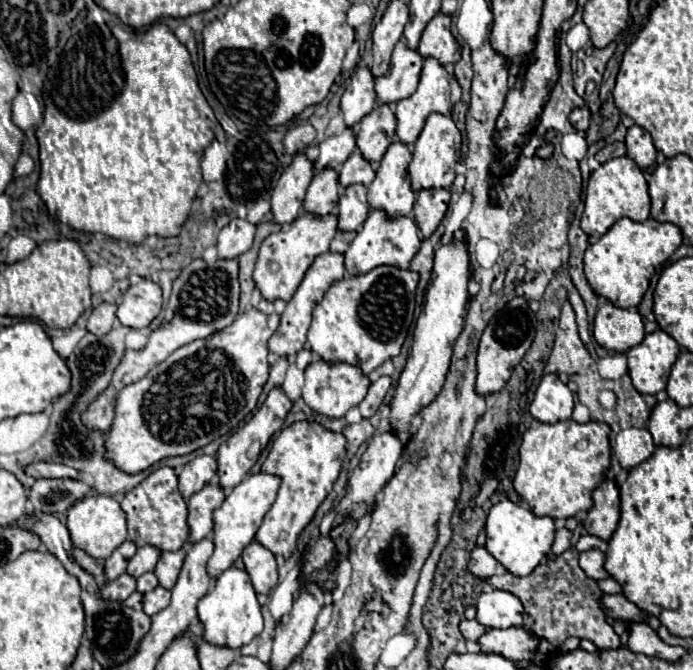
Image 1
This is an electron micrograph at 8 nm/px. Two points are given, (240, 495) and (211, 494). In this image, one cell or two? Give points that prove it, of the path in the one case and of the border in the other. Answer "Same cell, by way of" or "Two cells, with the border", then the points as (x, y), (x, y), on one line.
Two cells, with the border (211, 537), (213, 536), (214, 511), (218, 509), (220, 505), (222, 505), (226, 493)

